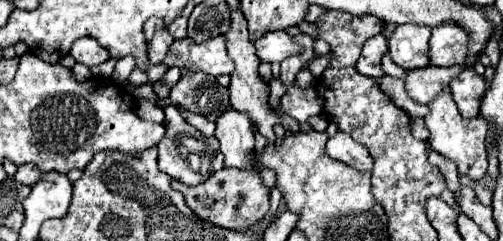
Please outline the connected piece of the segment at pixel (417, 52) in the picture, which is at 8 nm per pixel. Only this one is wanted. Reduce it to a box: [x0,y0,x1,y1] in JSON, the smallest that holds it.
[388,25,430,69]

